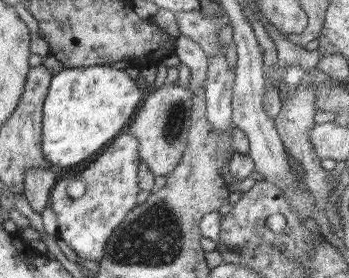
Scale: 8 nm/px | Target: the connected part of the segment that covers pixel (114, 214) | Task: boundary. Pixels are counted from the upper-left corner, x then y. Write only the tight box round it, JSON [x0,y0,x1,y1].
[49,133,138,262]

